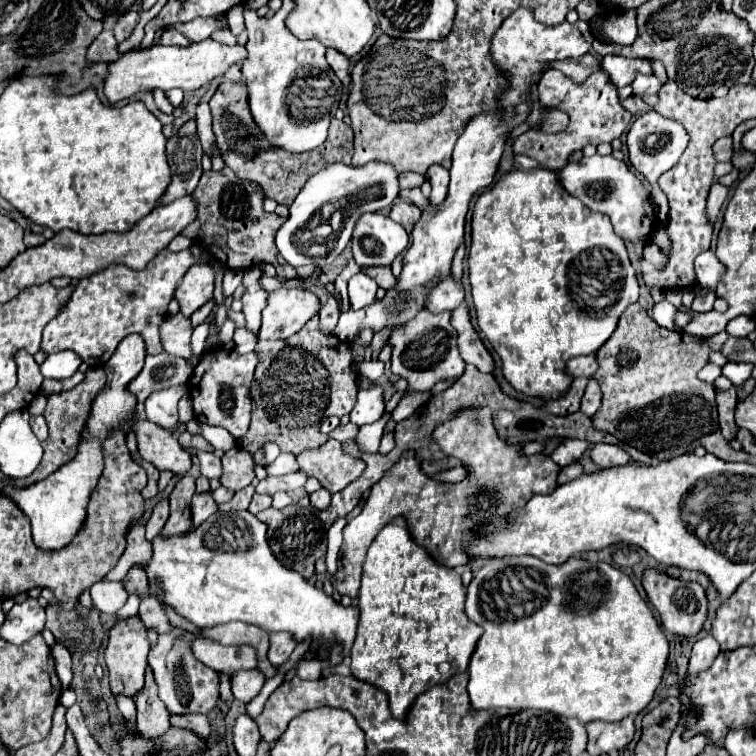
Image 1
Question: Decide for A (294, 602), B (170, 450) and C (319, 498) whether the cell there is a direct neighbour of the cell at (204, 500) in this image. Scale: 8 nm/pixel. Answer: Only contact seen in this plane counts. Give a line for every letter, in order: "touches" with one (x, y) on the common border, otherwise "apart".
A: touches (205, 520)
B: apart
C: apart

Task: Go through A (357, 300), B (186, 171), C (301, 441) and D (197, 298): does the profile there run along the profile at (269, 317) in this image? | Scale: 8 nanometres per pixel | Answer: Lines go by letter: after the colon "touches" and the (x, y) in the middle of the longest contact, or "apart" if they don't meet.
A: apart
B: apart
C: touches (292, 334)
D: apart

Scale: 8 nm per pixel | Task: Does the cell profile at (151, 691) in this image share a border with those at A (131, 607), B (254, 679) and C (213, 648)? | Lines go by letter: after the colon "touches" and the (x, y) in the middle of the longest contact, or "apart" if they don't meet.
A: apart
B: apart
C: apart

